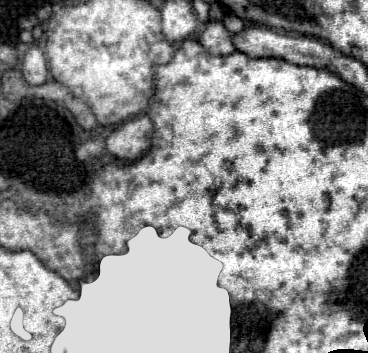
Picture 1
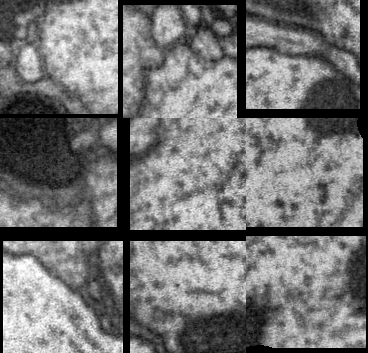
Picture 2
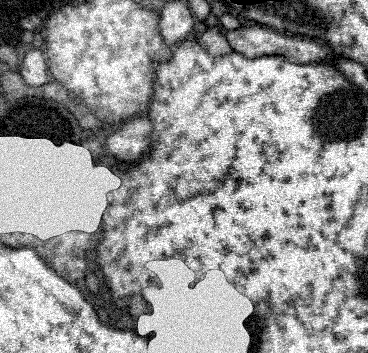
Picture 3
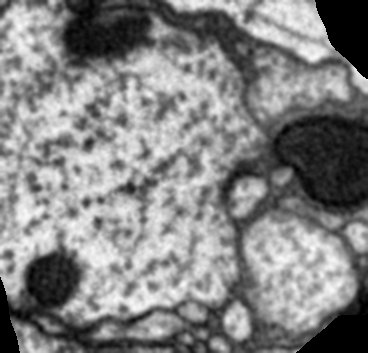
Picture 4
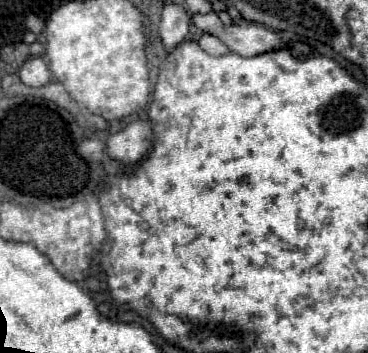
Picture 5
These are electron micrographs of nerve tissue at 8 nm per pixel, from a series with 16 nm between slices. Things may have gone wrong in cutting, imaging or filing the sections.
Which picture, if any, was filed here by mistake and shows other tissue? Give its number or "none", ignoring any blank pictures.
none

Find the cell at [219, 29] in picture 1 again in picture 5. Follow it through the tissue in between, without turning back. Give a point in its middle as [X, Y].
[212, 45]

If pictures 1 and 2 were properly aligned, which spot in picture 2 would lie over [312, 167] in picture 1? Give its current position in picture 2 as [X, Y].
[306, 158]

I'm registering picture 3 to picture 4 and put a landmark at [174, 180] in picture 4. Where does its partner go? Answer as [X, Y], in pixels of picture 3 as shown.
[194, 176]

